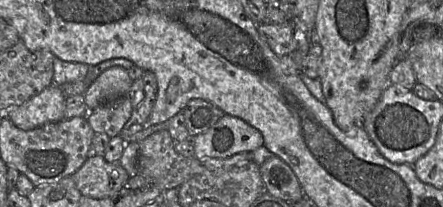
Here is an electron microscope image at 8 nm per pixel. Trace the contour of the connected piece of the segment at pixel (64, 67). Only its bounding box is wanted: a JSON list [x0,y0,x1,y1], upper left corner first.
[53,57,135,86]

